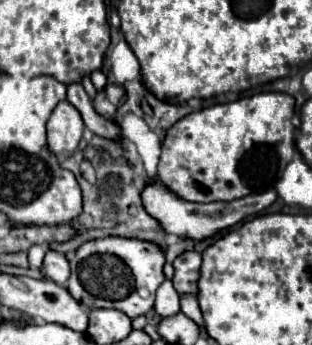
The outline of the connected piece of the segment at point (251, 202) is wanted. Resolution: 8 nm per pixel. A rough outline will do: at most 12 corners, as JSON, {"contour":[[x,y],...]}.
{"contour":[[154,177],[146,213],[164,233],[218,237],[274,203],[274,189],[230,203],[180,199]]}

